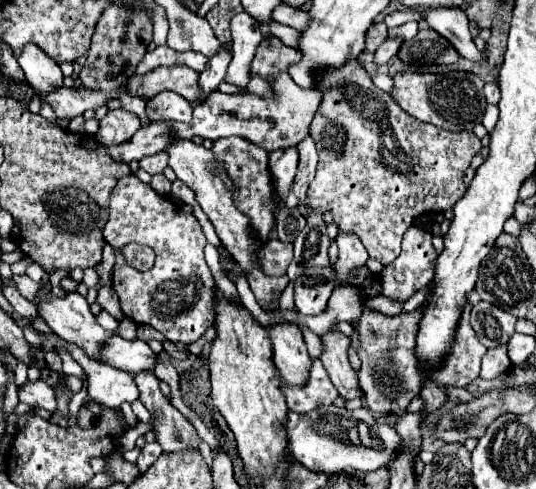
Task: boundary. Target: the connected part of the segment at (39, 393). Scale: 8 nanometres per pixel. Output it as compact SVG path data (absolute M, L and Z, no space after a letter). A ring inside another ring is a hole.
M41 378L35 382L27 380L23 386L19 386L19 400L29 404L31 408L45 408L49 412L57 412L55 392Z

